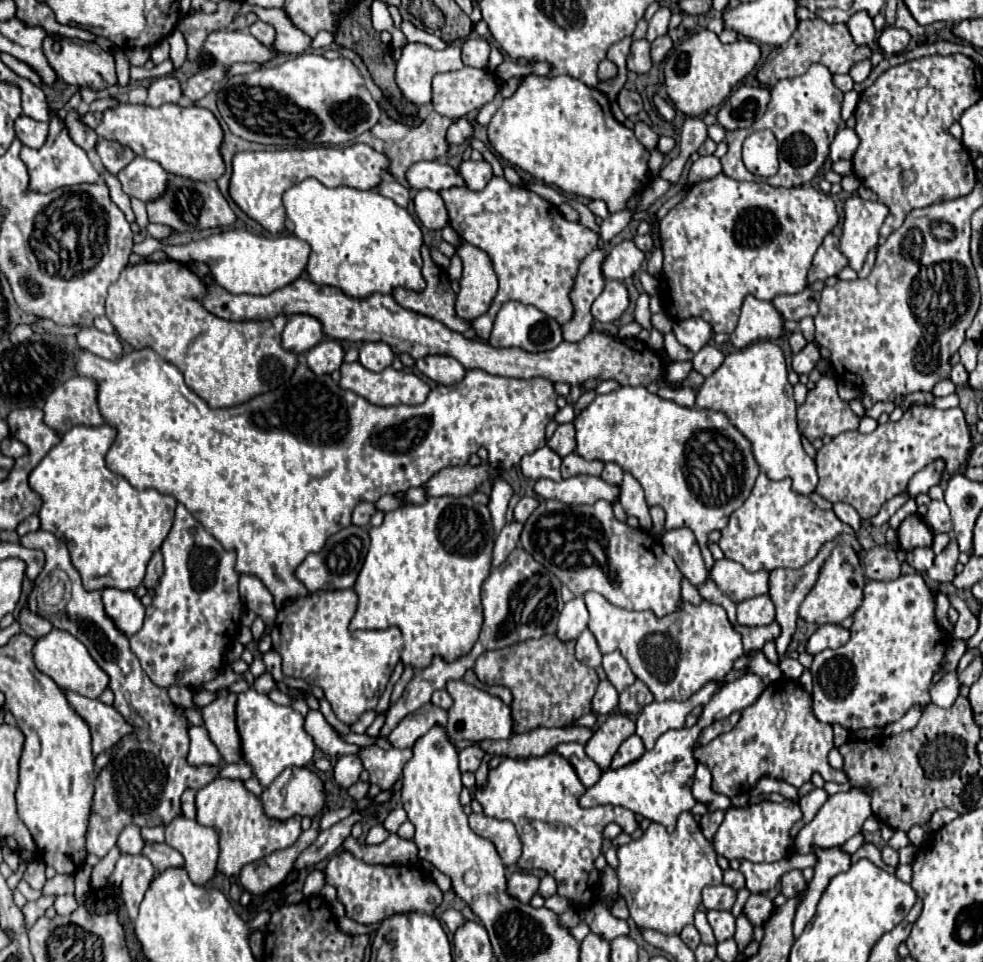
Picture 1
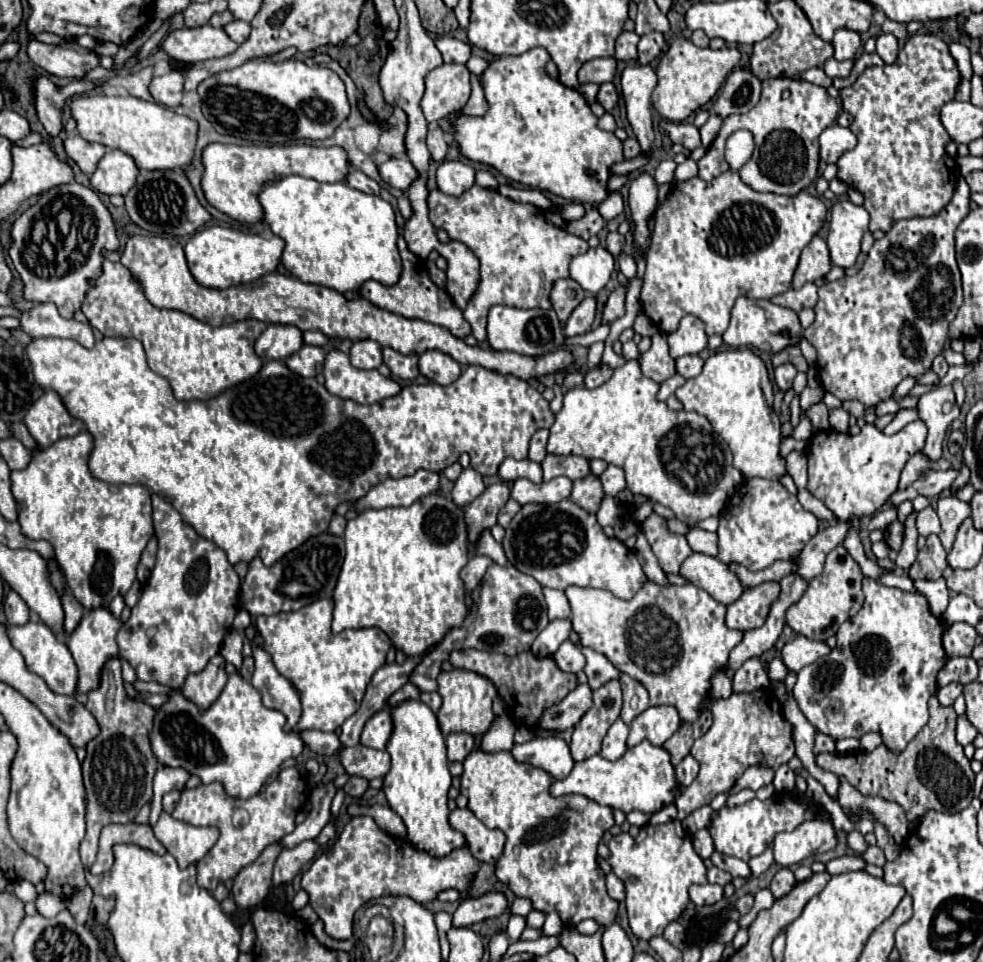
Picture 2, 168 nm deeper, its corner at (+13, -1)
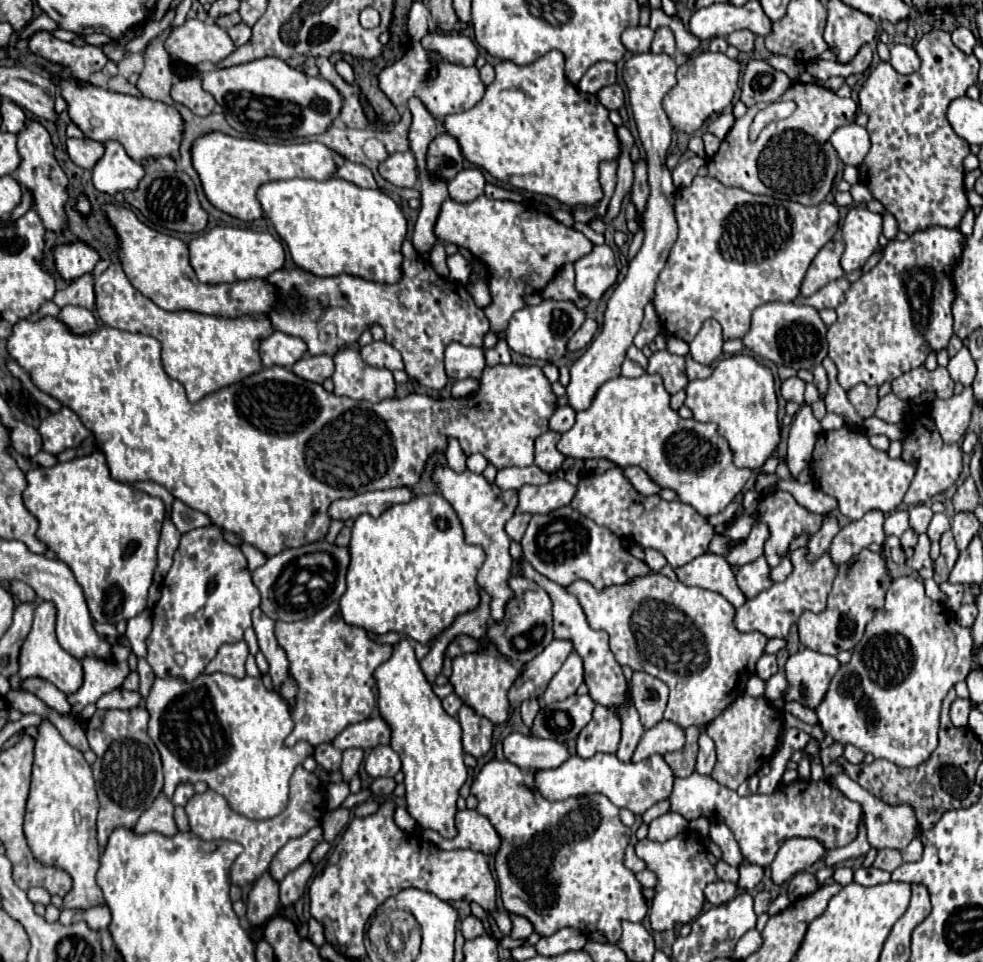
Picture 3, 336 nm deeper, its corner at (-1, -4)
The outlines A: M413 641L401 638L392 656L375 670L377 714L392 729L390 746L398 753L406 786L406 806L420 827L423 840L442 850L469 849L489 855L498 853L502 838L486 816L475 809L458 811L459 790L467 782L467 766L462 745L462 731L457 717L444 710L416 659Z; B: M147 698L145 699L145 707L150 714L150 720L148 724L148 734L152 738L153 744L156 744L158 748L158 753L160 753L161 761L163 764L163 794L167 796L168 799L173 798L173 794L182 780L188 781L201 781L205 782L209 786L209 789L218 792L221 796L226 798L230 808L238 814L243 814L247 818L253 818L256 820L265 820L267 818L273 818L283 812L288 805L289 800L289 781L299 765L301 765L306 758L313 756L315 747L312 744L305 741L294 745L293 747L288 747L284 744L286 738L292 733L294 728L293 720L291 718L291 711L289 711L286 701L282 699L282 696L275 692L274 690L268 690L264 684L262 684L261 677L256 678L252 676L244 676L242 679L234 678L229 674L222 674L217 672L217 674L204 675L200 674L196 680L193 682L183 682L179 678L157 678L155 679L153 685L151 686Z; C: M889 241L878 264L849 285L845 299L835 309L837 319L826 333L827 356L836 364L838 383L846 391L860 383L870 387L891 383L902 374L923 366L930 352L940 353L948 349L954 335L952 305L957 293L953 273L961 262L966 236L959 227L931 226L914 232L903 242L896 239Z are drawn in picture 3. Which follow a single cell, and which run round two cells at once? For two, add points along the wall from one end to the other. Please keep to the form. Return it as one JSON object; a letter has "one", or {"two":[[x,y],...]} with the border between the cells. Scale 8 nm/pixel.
{"A":{"two":[[459,811],[454,816],[456,834],[451,838],[446,838],[431,828],[420,830]]},"B":"one","C":"one"}

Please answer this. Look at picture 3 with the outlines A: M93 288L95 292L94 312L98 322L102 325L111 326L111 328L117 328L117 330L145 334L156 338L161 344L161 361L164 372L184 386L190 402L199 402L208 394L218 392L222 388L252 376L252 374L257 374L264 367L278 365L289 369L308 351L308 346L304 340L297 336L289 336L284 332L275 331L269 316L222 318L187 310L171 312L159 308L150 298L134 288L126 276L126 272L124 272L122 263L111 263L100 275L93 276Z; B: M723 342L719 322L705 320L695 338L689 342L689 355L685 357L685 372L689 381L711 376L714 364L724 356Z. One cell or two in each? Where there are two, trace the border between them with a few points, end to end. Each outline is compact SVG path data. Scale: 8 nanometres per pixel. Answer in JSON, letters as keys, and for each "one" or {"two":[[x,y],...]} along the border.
{"A":{"two":[[275,331],[259,345],[258,352],[261,363],[264,366]]},"B":{"two":[[688,355],[695,361],[712,366]]}}

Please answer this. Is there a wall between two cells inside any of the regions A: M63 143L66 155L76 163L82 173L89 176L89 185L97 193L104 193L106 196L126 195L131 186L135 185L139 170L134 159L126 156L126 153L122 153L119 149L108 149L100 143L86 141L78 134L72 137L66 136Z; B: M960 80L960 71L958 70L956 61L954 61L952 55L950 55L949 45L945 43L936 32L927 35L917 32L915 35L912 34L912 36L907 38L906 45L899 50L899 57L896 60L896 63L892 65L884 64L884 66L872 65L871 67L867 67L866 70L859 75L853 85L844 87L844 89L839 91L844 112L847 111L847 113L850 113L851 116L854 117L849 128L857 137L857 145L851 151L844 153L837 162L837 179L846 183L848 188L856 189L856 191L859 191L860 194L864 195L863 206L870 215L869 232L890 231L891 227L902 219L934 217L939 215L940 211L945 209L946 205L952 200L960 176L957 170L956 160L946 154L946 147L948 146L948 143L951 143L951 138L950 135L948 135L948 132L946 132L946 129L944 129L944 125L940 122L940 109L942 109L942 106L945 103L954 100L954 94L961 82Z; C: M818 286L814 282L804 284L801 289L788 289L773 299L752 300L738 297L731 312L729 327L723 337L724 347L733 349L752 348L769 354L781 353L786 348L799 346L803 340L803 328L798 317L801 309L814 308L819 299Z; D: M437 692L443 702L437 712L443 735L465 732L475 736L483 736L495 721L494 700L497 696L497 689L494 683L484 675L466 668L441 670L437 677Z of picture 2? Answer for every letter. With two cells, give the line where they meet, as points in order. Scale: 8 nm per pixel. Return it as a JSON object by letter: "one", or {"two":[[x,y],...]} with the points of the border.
{"A":{"two":[[108,149],[99,158],[94,165],[93,171],[88,175]]},"B":"one","C":{"two":[[770,300],[776,304],[792,308],[797,312]]},"D":"one"}

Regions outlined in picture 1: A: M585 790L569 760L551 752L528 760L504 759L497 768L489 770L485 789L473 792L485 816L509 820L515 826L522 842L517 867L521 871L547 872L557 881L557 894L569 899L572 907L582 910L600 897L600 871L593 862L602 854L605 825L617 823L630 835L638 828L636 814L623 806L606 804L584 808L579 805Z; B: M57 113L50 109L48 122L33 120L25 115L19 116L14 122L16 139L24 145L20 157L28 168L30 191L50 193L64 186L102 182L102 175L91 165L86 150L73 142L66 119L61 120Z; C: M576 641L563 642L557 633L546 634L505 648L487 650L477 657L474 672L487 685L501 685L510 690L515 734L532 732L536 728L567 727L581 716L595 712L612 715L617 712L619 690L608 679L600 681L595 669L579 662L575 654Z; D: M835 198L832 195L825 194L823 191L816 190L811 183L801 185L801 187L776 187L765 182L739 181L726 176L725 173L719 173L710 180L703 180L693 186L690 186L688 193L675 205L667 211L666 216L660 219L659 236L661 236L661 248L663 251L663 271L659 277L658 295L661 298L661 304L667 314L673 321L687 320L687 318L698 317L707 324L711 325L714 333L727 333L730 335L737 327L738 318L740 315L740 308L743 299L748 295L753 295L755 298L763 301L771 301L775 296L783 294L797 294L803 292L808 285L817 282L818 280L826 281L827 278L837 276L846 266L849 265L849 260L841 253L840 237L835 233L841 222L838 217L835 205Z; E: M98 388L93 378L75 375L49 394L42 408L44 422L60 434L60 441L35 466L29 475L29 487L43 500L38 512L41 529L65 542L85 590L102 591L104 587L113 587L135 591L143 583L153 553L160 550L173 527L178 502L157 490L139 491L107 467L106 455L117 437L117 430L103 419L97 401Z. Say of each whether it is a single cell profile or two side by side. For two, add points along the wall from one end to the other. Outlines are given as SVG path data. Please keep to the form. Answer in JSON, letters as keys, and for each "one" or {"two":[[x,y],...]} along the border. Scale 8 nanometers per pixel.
{"A":"one","B":{"two":[[48,122],[48,133],[44,142],[39,147],[24,146]]},"C":{"two":[[600,681],[596,685],[592,696],[592,711]]},"D":{"two":[[834,232],[830,232],[814,251],[807,272],[808,284]]},"E":{"two":[[104,423],[100,425],[75,424],[60,435]]}}

